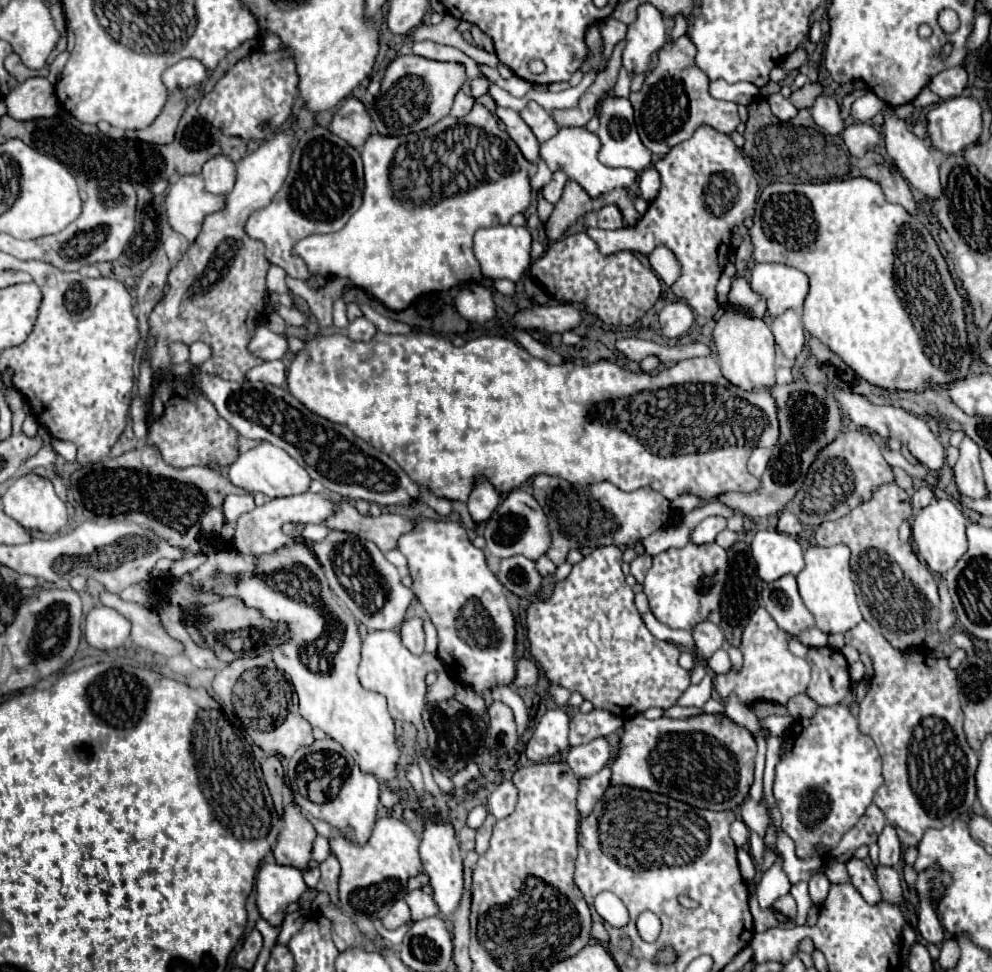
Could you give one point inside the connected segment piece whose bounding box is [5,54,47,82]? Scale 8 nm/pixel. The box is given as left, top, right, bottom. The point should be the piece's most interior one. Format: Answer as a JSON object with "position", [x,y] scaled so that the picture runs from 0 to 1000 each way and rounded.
{"position":[13,65]}

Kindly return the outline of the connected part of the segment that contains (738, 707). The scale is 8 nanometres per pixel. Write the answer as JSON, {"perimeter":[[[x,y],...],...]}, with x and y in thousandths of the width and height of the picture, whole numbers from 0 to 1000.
{"perimeter":[[[737,714],[737,718],[733,718],[731,735],[733,735],[741,745],[745,745],[745,747],[753,749],[753,751],[755,751],[755,753],[759,753],[759,755],[765,755],[761,735],[755,730],[755,726],[753,726],[753,724],[745,722],[745,718],[741,718],[741,714]]]}

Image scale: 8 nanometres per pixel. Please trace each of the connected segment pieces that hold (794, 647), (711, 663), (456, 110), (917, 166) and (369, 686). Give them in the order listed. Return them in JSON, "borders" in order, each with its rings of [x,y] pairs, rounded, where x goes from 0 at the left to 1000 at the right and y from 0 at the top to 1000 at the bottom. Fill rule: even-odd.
{"borders":[[[[803,656],[795,658],[795,669],[818,683],[818,702],[811,714],[820,718],[826,726],[846,724],[856,714],[856,685],[846,669],[836,665],[816,667],[809,665]]],[[[723,669],[715,679],[713,679],[713,685],[717,687],[719,693],[733,693],[737,689],[737,681],[735,681],[735,675],[731,669]]],[[[461,95],[459,105],[457,105],[457,111],[455,111],[455,119],[459,119],[459,121],[469,119],[477,111],[477,107],[479,107],[479,103],[475,99],[471,99],[467,95]]],[[[900,113],[892,115],[892,126],[890,126],[890,138],[892,138],[892,154],[896,158],[896,163],[902,167],[902,171],[908,175],[908,179],[914,183],[914,187],[918,191],[922,191],[932,204],[936,204],[939,208],[943,204],[947,204],[949,200],[949,189],[947,189],[947,169],[951,165],[951,160],[943,160],[943,156],[939,156],[932,146],[928,142],[924,142],[912,123],[904,121],[900,117]]],[[[378,648],[372,650],[366,658],[364,683],[362,683],[362,700],[368,710],[382,712],[392,722],[392,733],[396,741],[402,743],[420,743],[424,741],[424,730],[428,726],[428,693],[432,689],[449,689],[445,679],[439,673],[416,675],[406,663],[400,650],[396,648]]]]}

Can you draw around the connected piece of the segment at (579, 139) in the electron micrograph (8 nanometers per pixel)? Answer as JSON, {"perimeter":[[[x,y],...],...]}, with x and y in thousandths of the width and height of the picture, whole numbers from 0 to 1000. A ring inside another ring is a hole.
{"perimeter":[[[566,132],[561,140],[545,148],[545,163],[551,167],[555,177],[568,175],[574,181],[574,185],[580,185],[596,204],[604,204],[606,200],[612,200],[620,193],[634,195],[642,185],[642,177],[632,173],[612,173],[602,163],[604,154],[604,142],[592,136],[590,132]]]}

